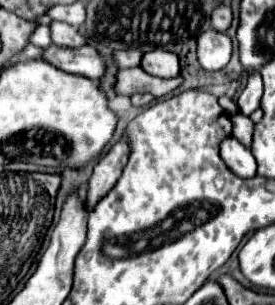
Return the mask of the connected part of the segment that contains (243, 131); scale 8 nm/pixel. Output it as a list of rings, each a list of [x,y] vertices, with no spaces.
[[[237,112],[235,116],[231,116],[231,124],[233,124],[231,136],[237,138],[245,148],[249,148],[251,146],[251,136],[253,136],[253,122],[245,114]]]

